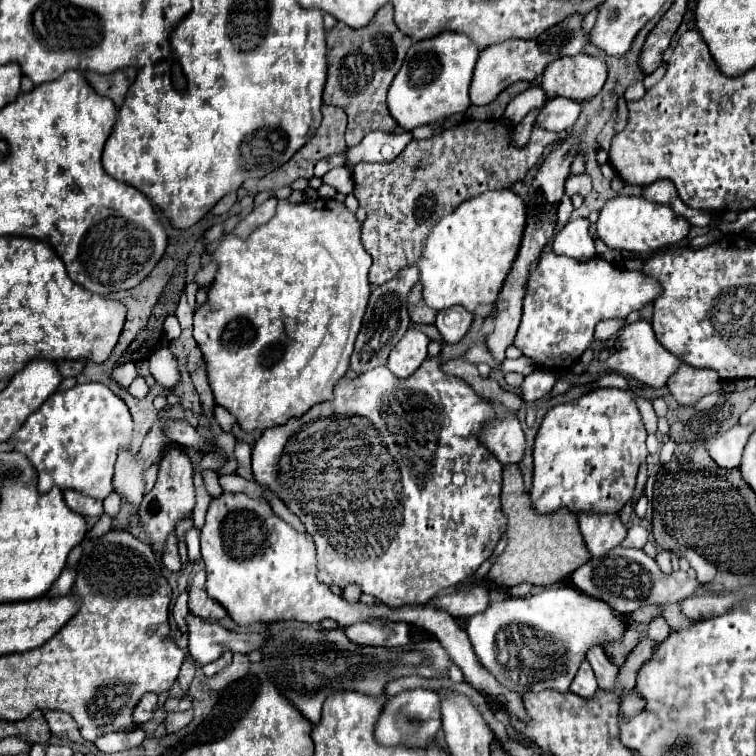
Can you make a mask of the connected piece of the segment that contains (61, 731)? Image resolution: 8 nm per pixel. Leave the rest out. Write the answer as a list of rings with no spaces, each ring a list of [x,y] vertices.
[[[46,711],[44,713],[48,725],[50,725],[50,731],[52,735],[64,739],[64,741],[70,741],[70,743],[78,743],[78,745],[84,745],[86,741],[82,739],[80,731],[78,731],[78,725],[76,721],[64,713],[64,711]]]

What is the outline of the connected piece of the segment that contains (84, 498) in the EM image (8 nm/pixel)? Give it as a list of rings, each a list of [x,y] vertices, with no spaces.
[[[66,489],[64,491],[64,501],[72,511],[76,511],[80,515],[86,515],[86,517],[100,517],[104,513],[104,507],[102,507],[100,499],[88,497],[88,495],[84,495],[76,489]]]

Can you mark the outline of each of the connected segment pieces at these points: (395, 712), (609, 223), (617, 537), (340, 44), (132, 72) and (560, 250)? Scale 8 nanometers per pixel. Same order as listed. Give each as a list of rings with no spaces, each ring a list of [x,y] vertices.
[[[408,689],[388,697],[378,717],[378,723],[374,727],[374,737],[378,743],[386,747],[402,745],[410,749],[426,749],[432,741],[436,741],[440,729],[442,723],[440,723],[440,709],[438,709],[438,693],[430,689]]]
[[[616,195],[606,201],[600,209],[600,217],[596,223],[596,235],[602,239],[610,249],[632,251],[632,253],[654,253],[666,245],[678,243],[688,235],[690,223],[676,215],[668,205],[658,205],[646,201],[644,197],[628,197]]]
[[[580,513],[578,523],[590,557],[604,557],[626,537],[626,527],[618,513]]]
[[[392,3],[384,5],[362,29],[352,29],[348,25],[336,23],[334,29],[326,33],[328,39],[328,81],[324,87],[324,103],[342,107],[348,115],[348,147],[358,145],[362,137],[370,131],[394,131],[398,123],[388,111],[386,95],[396,73],[402,67],[406,49],[412,39],[404,35],[394,23]]]
[[[124,67],[124,69],[118,69],[114,73],[108,73],[108,75],[100,75],[100,73],[84,73],[86,75],[86,81],[104,97],[110,97],[114,101],[116,107],[122,105],[124,97],[126,97],[126,91],[128,87],[134,83],[134,77],[136,77],[136,69],[134,67]]]
[[[574,219],[562,231],[556,233],[552,249],[558,255],[572,257],[576,261],[590,261],[596,257],[594,239],[588,233],[588,219]]]

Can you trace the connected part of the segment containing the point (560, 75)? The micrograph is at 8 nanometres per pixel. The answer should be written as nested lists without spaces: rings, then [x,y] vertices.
[[[578,53],[550,63],[542,75],[542,89],[552,97],[570,97],[576,101],[598,95],[606,83],[608,67],[602,57]]]

